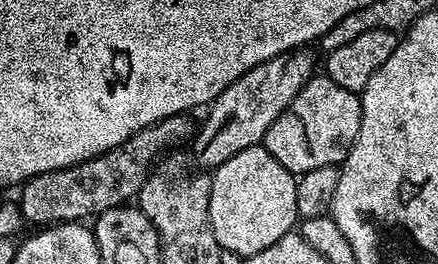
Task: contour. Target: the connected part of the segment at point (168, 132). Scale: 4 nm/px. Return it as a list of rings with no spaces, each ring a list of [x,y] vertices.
[[[188,114],[171,116],[165,120],[159,120],[157,124],[151,124],[142,129],[138,134],[126,138],[118,146],[114,146],[110,151],[103,152],[100,156],[90,158],[86,162],[78,162],[74,166],[66,166],[62,170],[50,170],[46,174],[38,174],[34,178],[25,180],[19,189],[20,200],[18,207],[25,221],[32,226],[51,226],[57,222],[84,222],[89,218],[95,218],[100,213],[118,208],[129,203],[131,198],[139,197],[140,188],[147,182],[150,173],[153,171],[154,163],[152,159],[155,156],[163,154],[167,148],[172,148],[175,144],[191,141],[194,136],[194,124],[192,128],[193,117]]]

